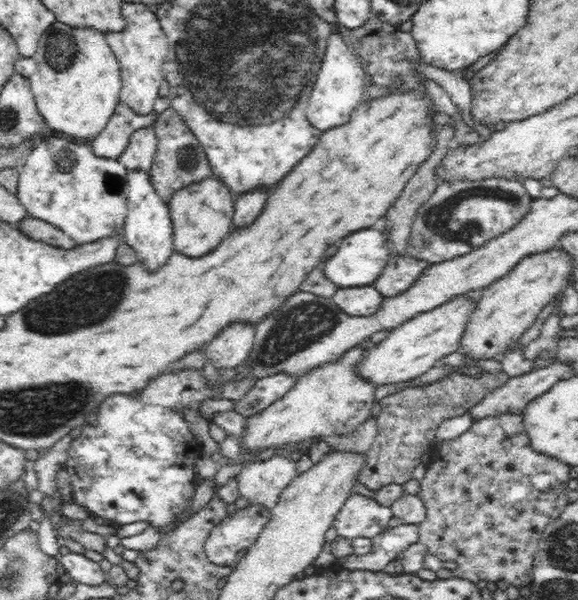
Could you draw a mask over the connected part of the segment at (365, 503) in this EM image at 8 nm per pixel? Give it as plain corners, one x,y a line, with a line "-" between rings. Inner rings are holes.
350,494
332,525
337,534
344,538
372,539
385,531
392,516
391,507
382,506
374,499
360,494

